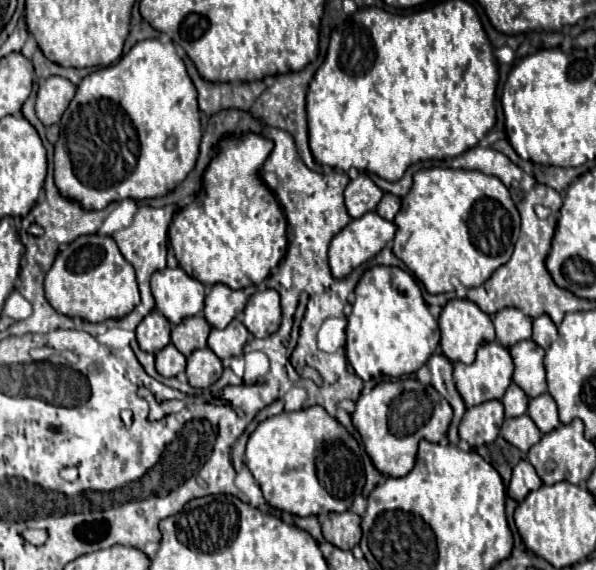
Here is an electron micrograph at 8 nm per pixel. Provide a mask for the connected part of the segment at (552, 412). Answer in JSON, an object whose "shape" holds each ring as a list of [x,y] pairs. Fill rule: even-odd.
{"shape":[[[544,392],[542,396],[536,396],[536,398],[530,400],[530,404],[528,404],[528,416],[534,420],[534,424],[544,434],[560,426],[558,406],[556,406],[554,398],[548,392]]]}

